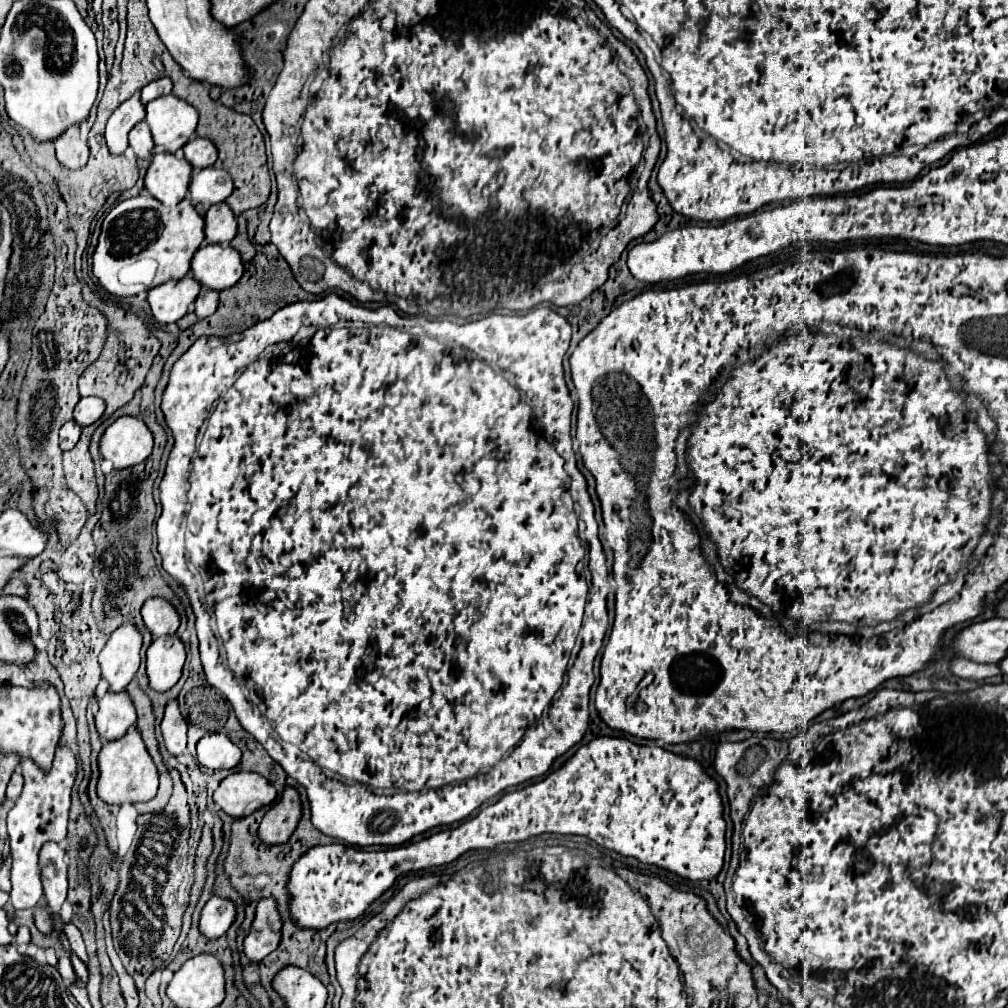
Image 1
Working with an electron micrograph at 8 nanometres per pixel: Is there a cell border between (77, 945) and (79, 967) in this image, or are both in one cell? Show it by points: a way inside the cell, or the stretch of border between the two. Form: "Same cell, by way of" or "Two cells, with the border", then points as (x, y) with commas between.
Two cells, with the border (72, 951), (74, 951), (74, 953), (76, 953), (76, 955), (78, 955), (78, 957), (85, 964), (87, 964)

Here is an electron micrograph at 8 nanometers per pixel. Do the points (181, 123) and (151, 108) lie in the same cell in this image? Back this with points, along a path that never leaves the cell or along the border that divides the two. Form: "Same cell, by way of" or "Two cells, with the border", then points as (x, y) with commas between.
Same cell, by way of (165, 120)

